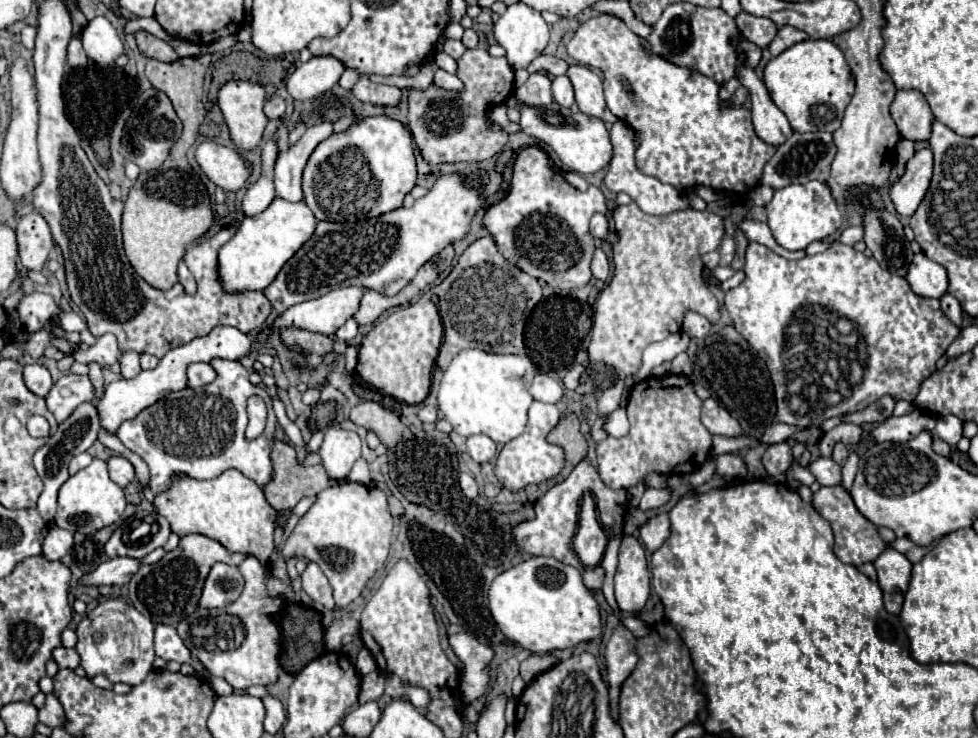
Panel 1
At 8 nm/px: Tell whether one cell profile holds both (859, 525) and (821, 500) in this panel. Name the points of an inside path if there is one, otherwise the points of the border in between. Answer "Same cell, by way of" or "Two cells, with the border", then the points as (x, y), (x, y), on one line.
Same cell, by way of (840, 509)

